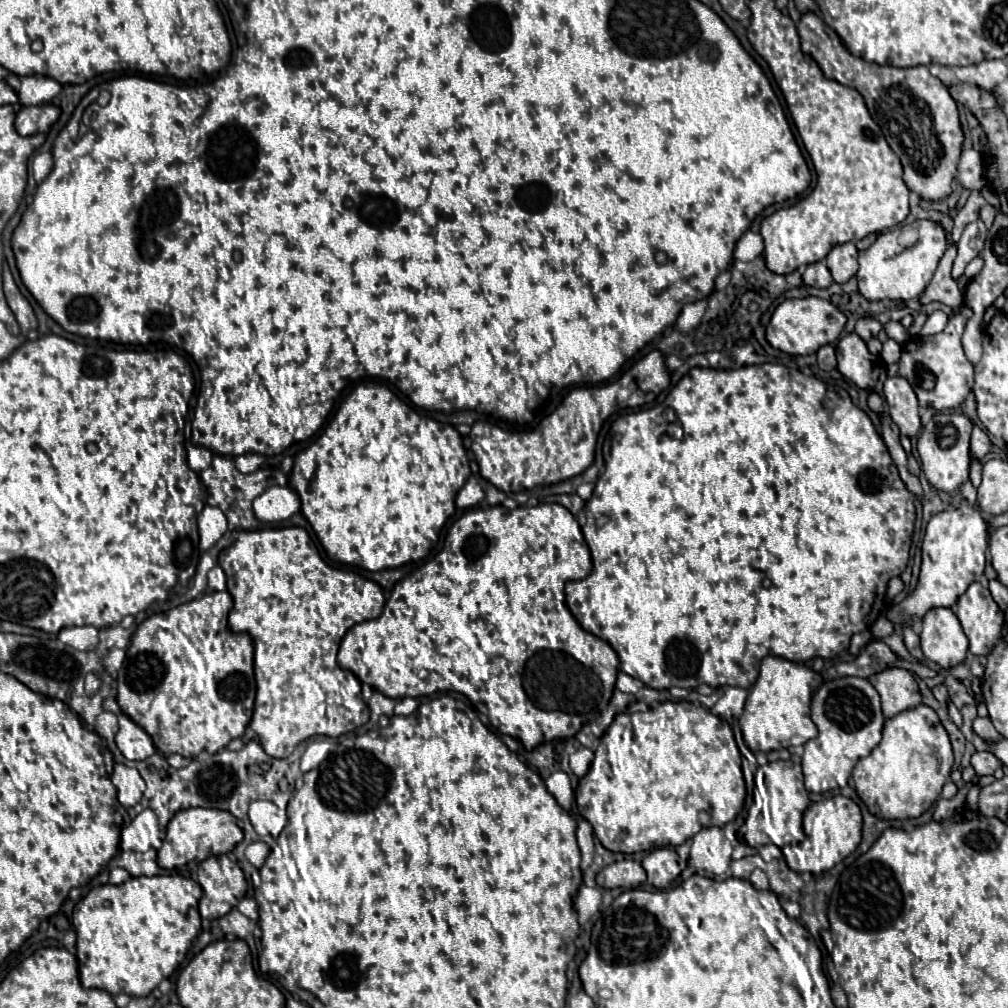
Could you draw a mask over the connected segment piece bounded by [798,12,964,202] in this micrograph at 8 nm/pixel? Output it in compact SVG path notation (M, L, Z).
M806 12L798 24L802 50L810 54L824 76L844 86L856 88L872 118L884 132L886 142L896 152L904 168L904 182L910 192L916 192L922 200L940 202L952 194L952 182L958 172L958 158L962 152L964 132L960 126L958 106L948 88L928 72L926 66L894 68L866 62L852 56L838 34L826 26L814 12Z

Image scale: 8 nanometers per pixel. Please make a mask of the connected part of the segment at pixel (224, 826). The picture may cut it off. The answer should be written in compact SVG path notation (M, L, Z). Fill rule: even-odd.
M188 808L180 810L168 824L166 828L166 840L158 852L158 866L172 870L178 866L188 864L194 858L206 860L210 856L220 856L230 850L234 850L236 844L240 844L244 838L242 828L236 824L236 818L230 812L224 810L214 810L214 808ZM186 842L196 842L196 844L186 844Z

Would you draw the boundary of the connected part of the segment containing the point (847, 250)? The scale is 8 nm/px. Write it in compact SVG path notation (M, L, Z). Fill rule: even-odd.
M854 242L838 244L828 254L828 270L832 272L834 282L844 284L858 272L858 250Z

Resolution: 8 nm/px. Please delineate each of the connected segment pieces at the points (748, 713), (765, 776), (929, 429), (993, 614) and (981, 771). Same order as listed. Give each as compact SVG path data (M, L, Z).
M766 656L760 664L760 676L750 688L746 706L739 718L743 739L752 752L770 752L806 744L818 736L818 728L810 718L810 700L820 686L812 668L784 658Z
M790 760L767 763L758 767L754 782L753 804L739 829L740 838L752 847L759 847L769 842L782 848L786 844L802 842L805 838L802 830L802 814L810 804L810 794L804 788L800 766L792 764Z
M936 414L918 436L918 456L922 462L924 476L928 482L946 494L956 492L958 486L968 482L968 468L970 468L970 432L972 422L962 414Z
M974 582L958 600L956 616L960 608L960 624L970 640L970 652L986 656L1000 638L1004 612L992 600L990 590L982 582Z
M974 752L972 766L978 776L986 776L986 774L994 774L994 770L1000 766L1000 760L992 752Z

